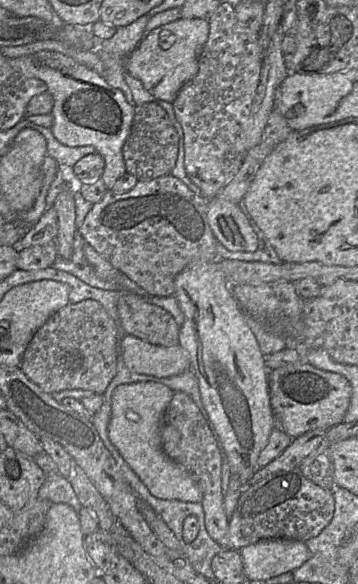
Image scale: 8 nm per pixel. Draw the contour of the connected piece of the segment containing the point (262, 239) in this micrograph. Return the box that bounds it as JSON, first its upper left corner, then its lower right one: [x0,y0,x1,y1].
[216,200,282,264]

